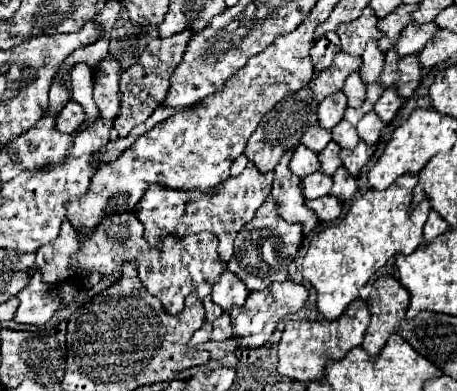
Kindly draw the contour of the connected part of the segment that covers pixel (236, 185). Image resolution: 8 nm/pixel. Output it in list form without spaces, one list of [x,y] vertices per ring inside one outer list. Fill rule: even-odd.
[[[248,162],[244,172],[236,178],[228,178],[224,184],[208,190],[208,192],[178,192],[168,190],[160,186],[148,188],[148,192],[142,196],[140,204],[136,206],[136,216],[144,224],[144,236],[148,244],[156,246],[160,238],[174,236],[184,238],[188,234],[198,232],[212,232],[218,238],[218,256],[220,260],[228,262],[232,258],[232,244],[236,234],[242,230],[246,222],[250,222],[256,214],[256,210],[266,202],[270,188],[272,188],[272,172],[262,174],[256,166]]]

